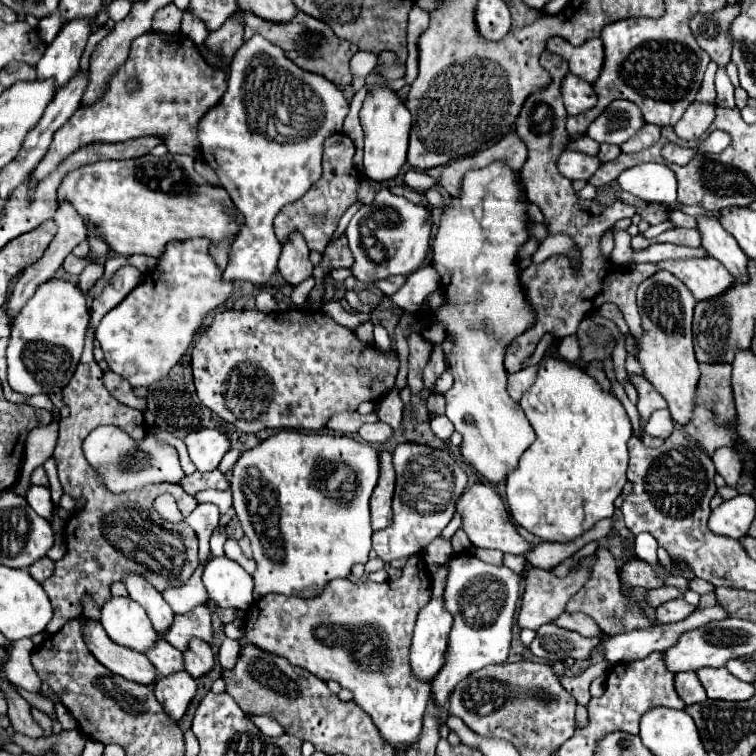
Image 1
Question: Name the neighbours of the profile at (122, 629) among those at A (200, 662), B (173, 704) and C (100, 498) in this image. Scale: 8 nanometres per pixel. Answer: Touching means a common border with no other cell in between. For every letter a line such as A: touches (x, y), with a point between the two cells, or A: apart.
A: apart
B: apart
C: touches (105, 600)

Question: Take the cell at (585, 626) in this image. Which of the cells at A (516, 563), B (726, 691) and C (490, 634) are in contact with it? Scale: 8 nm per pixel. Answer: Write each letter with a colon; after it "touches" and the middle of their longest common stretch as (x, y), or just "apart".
A: apart
B: apart
C: apart

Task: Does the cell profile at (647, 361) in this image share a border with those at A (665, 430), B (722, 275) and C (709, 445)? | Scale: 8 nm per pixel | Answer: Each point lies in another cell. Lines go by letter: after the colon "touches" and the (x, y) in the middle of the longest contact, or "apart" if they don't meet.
A: touches (670, 414)
B: touches (684, 284)
C: touches (694, 395)

